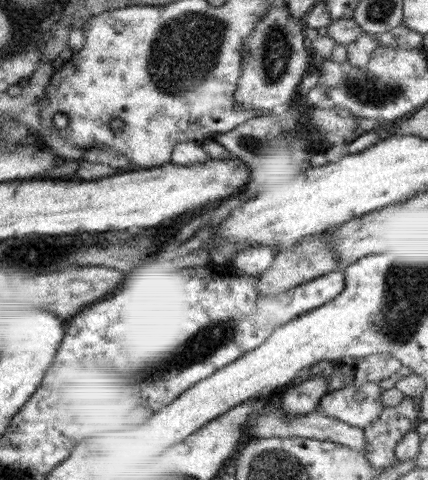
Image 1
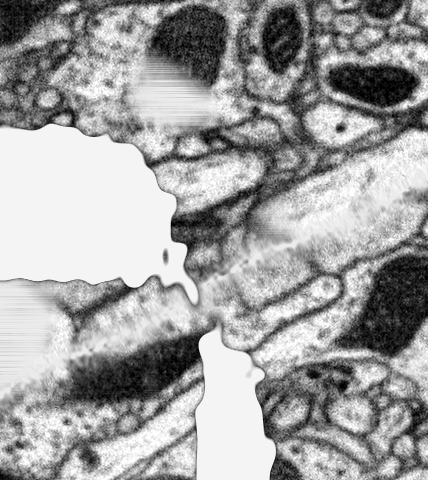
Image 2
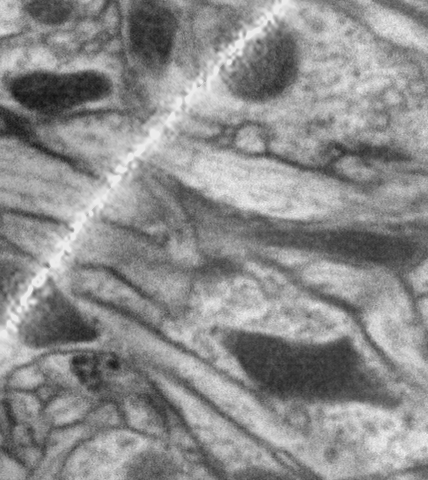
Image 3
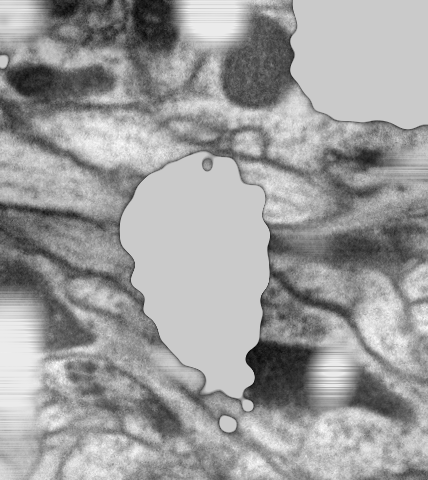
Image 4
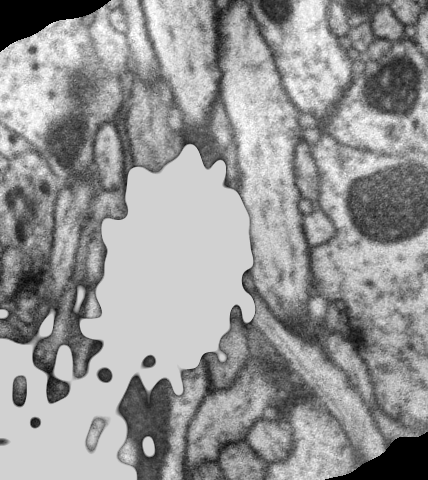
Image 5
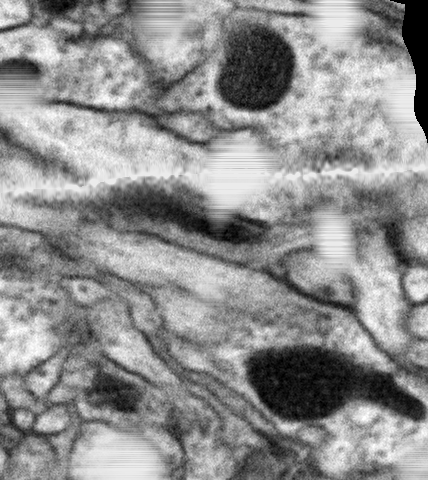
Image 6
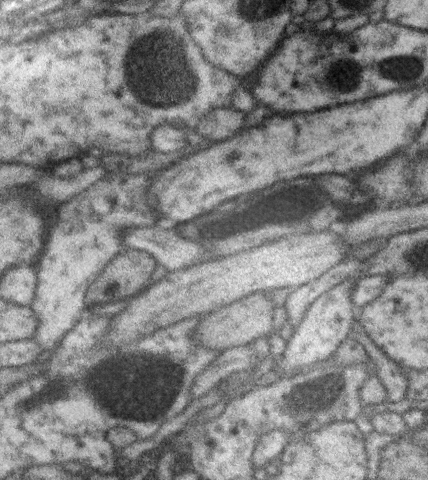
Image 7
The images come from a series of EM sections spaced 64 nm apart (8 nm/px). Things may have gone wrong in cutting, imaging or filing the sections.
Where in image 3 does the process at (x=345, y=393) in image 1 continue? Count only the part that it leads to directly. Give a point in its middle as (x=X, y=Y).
(x=67, y=409)

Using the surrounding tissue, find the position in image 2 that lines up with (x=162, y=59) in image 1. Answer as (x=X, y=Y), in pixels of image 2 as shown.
(x=169, y=56)

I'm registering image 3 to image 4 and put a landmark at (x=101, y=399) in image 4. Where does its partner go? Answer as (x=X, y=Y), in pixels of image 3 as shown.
(x=106, y=394)

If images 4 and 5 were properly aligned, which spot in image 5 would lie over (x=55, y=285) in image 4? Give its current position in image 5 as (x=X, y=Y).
(x=101, y=119)

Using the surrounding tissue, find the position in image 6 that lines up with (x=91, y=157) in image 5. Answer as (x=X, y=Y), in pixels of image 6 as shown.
(x=93, y=311)

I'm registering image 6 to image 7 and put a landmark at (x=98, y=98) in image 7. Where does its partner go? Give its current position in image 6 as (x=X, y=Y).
(x=320, y=98)

